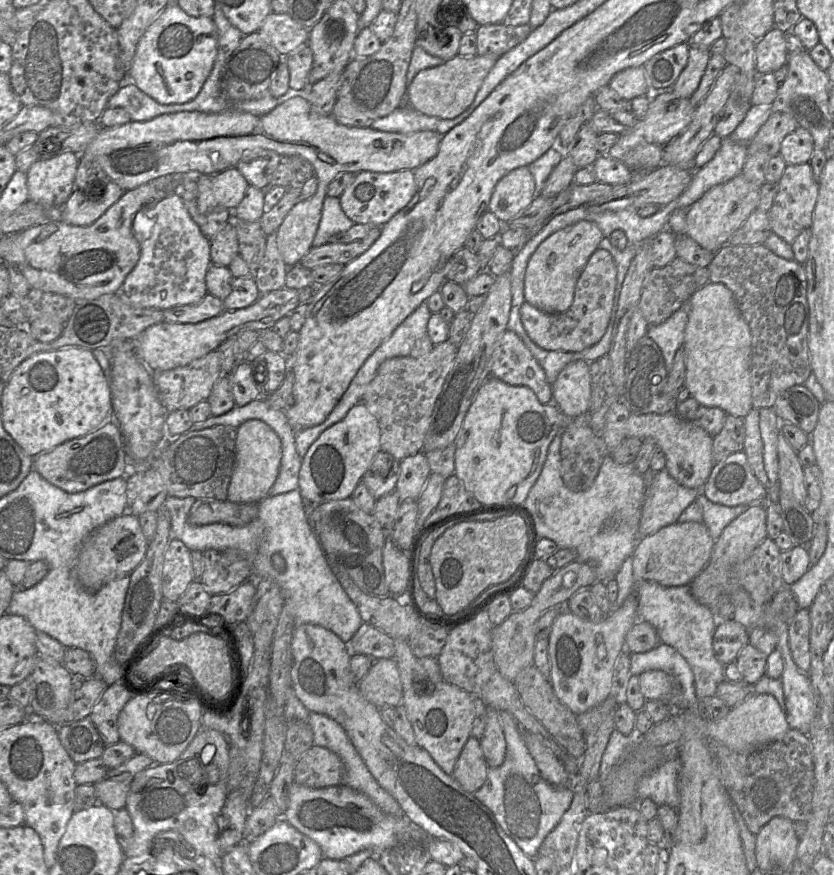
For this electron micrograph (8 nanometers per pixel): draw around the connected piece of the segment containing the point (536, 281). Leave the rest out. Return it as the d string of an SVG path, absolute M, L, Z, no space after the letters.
M581 220L546 238L530 257L524 278L524 299L546 313L567 311L574 297L577 280L589 258L604 238L592 221Z

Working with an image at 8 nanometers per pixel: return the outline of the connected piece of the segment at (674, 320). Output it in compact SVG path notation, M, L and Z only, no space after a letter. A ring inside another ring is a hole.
M687 302L659 325L650 326L646 335L660 348L665 367L669 373L676 351L683 345L688 322Z

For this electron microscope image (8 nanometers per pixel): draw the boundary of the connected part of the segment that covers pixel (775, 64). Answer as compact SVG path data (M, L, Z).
M771 29L755 43L755 68L758 75L773 73L787 64L786 33Z

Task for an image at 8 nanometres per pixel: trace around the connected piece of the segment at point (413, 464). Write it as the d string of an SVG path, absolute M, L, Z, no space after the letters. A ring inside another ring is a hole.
M418 452L399 461L399 477L395 491L401 501L418 501L430 474L425 452Z

